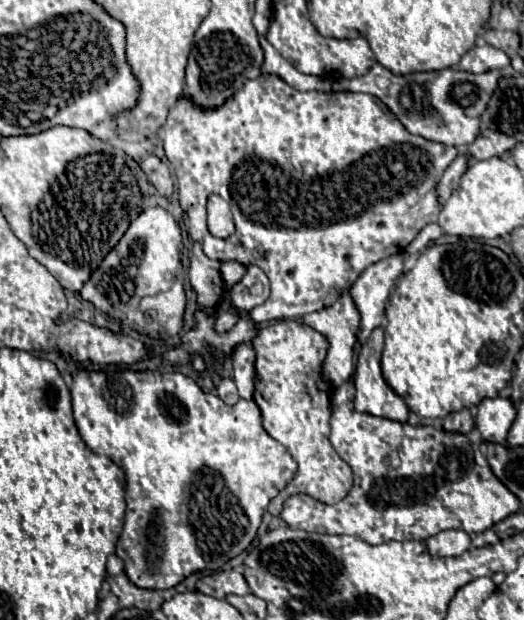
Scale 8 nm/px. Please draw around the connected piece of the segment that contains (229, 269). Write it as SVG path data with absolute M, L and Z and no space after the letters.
M222 262L220 272L222 272L222 280L224 280L226 288L230 288L230 286L234 286L244 276L246 266L242 266L238 262Z

